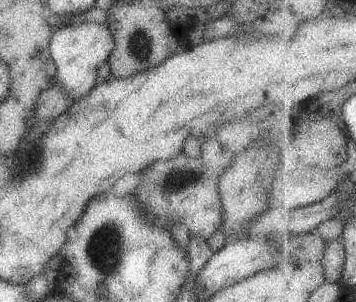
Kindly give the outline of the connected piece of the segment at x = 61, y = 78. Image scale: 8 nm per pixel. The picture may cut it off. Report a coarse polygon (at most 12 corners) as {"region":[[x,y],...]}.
{"region":[[107,24],[54,29],[55,77],[74,102],[97,85],[115,39]]}

